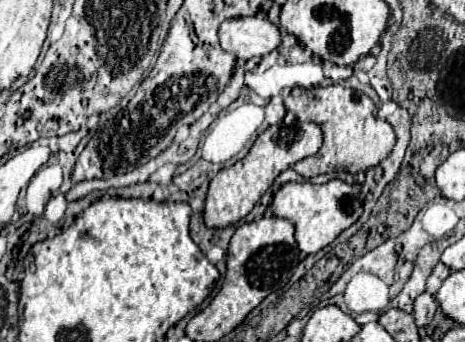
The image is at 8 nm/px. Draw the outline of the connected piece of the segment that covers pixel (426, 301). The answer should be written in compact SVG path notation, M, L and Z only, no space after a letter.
M423 292L421 296L417 296L417 300L415 300L415 312L413 312L417 326L427 326L433 320L433 314L435 314L437 306L439 304L433 298L433 294Z

